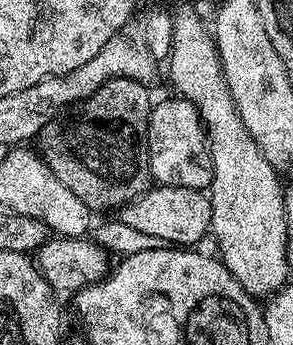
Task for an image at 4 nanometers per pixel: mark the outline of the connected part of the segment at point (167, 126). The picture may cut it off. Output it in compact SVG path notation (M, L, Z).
M170 97L171 99L163 99L160 103L156 102L154 106L152 106L145 124L145 159L149 164L149 175L152 180L156 184L165 186L165 187L188 187L189 189L193 189L194 191L198 191L200 189L206 188L209 183L208 176L205 174L205 128L202 123L199 121L199 110L194 107L194 105L188 102L187 99L182 97Z

